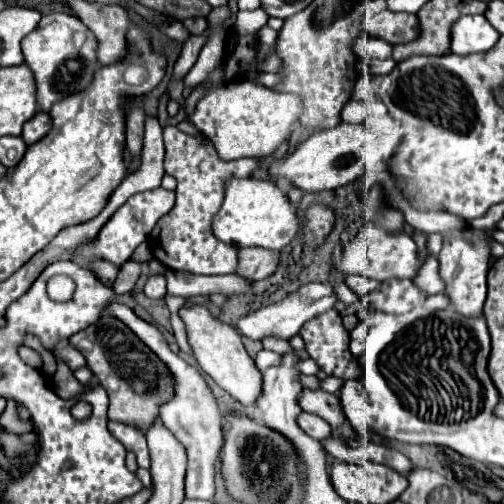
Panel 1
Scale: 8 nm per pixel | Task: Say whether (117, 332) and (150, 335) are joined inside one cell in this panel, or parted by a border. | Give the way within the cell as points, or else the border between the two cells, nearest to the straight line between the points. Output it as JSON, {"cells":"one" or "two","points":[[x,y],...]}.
{"cells":"two","points":[[110,314],[124,324],[127,324],[128,328],[135,332],[136,336],[148,348],[151,348],[151,351],[154,351],[155,354]]}

